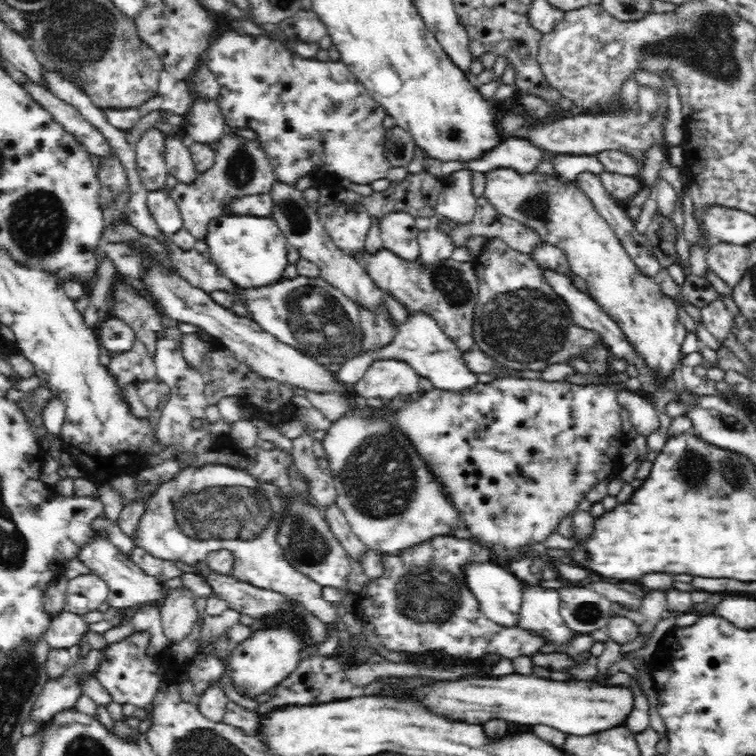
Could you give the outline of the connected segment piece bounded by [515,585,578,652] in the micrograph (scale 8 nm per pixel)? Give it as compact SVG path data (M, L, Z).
M538 585L524 586L515 625L531 634L531 636L539 638L541 644L552 646L556 652L560 652L560 648L571 648L572 642L574 642L574 638L577 638L578 633L566 624L564 617L560 614L561 602L562 599L558 589L542 588Z

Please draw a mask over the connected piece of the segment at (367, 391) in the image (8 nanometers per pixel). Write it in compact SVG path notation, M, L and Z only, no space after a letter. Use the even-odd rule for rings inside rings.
M376 359L350 389L366 398L388 400L396 394L418 392L420 375L402 359Z

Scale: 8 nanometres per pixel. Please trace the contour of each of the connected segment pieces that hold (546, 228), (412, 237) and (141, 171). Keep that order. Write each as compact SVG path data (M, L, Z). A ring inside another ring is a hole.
M494 167L485 173L485 192L488 199L500 213L518 220L535 230L541 241L559 248L562 255L573 271L574 275L582 278L586 283L587 294L594 299L602 310L623 329L624 334L630 337L636 345L636 351L642 353L650 365L660 369L664 375L672 376L672 368L682 356L680 353L681 344L686 335L686 328L682 320L678 318L677 303L670 299L653 277L645 276L640 268L629 256L626 247L622 245L616 231L612 229L610 221L600 213L594 200L588 196L588 192L576 182L576 179L563 178L558 172L538 171L539 167L532 172L517 172L514 167Z
M390 213L379 220L382 247L406 260L418 260L421 247L415 217L408 213Z
M148 129L133 145L136 170L142 186L147 191L168 191L168 166L163 153L162 133Z

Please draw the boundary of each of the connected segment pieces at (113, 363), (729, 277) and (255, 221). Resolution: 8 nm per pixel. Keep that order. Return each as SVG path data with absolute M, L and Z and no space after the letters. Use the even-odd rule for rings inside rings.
M135 339L130 350L111 354L106 369L107 375L110 376L110 379L112 379L114 385L116 385L116 391L118 391L118 397L120 397L121 403L128 407L130 404L130 402L128 402L128 390L130 390L132 386L138 388L143 383L152 381L154 376L157 376L153 363L153 355L148 352L146 345L138 339Z
M714 242L706 252L706 263L731 288L749 266L750 247L732 242Z
M214 215L207 222L203 239L208 245L205 256L212 260L224 276L245 289L266 286L280 280L288 265L286 237L278 223L268 215Z

